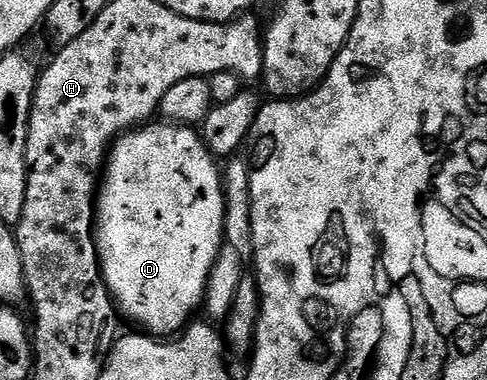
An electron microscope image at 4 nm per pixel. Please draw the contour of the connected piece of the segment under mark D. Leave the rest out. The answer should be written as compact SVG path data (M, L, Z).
M149 122L144 126L138 126L120 136L117 137L113 142L113 147L109 149L109 155L107 157L107 167L103 172L103 179L99 184L99 191L95 197L95 239L97 241L97 258L101 262L101 277L105 280L106 287L109 288L109 295L113 299L116 311L120 313L122 317L126 316L129 320L134 320L137 324L142 324L143 327L149 328L145 329L148 335L153 338L169 338L174 334L180 333L182 329L190 323L192 314L196 308L200 309L202 307L205 298L205 283L209 280L209 272L213 268L213 263L217 261L217 256L221 253L223 247L223 237L225 235L225 186L223 183L223 172L219 167L217 169L218 161L209 152L209 147L205 145L204 140L201 139L200 135L192 127L189 126L178 126L176 123L170 122Z

